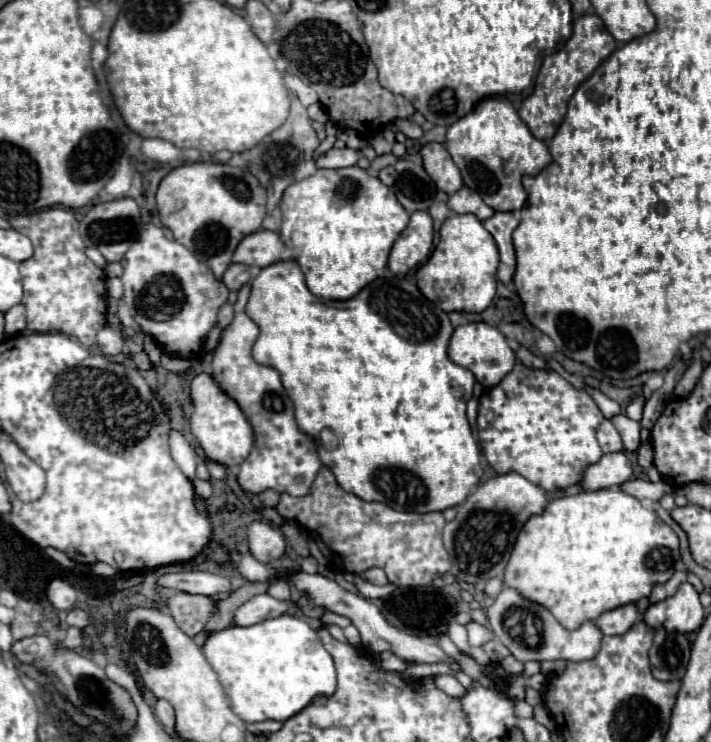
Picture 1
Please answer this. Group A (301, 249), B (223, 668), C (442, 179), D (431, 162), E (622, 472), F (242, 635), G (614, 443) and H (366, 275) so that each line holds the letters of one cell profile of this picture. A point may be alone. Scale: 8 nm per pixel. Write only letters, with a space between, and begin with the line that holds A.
A H
B F
C D
E
G

